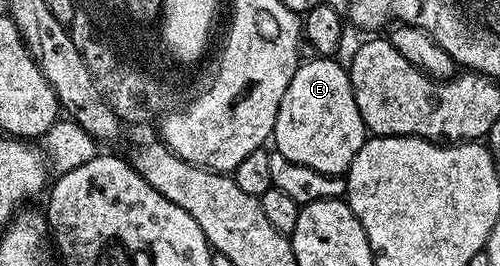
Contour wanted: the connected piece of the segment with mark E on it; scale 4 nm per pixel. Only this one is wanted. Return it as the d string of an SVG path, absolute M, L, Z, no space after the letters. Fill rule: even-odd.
M328 55L311 59L313 61L305 60L298 65L286 87L286 95L282 95L274 130L274 149L286 155L286 159L294 159L294 163L314 167L314 171L344 175L365 143L364 120L354 99L347 68Z

